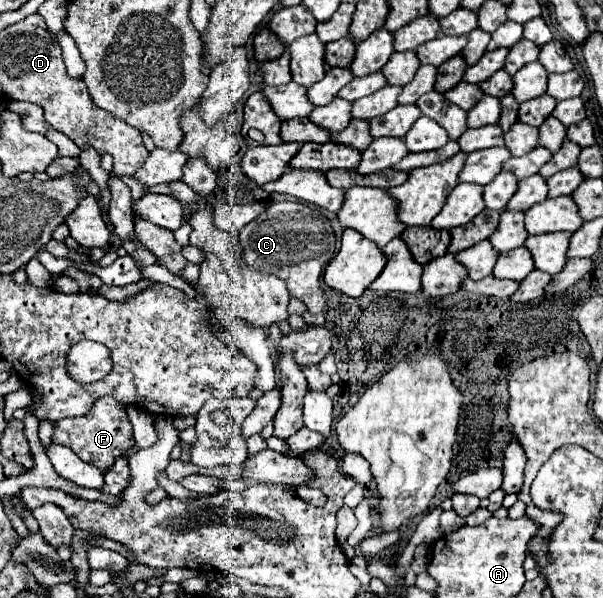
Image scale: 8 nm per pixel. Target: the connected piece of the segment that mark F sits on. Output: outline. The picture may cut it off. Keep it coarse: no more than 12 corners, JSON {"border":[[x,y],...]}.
{"border":[[126,406],[54,422],[52,442],[100,470],[134,446]]}

